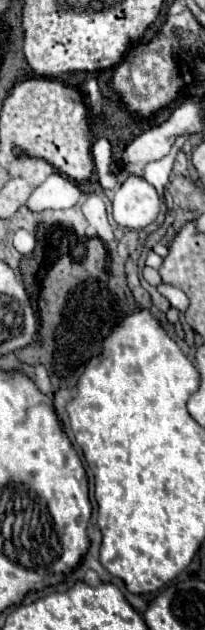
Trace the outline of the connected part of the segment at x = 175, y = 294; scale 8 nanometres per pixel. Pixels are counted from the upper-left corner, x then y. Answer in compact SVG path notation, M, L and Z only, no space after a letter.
M159 284L157 290L171 302L173 308L177 308L179 312L185 312L185 310L187 310L189 300L187 300L187 296L185 296L183 290L179 290L179 288L175 288L175 286L169 286L169 284Z

